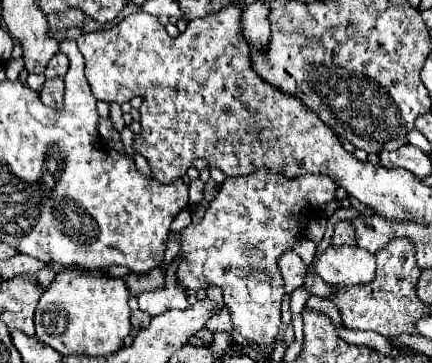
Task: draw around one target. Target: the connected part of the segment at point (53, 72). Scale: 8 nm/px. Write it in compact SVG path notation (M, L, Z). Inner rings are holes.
M58 52L58 54L48 62L44 76L46 76L48 80L50 80L50 78L64 78L66 70L68 70L68 58L66 58L62 52Z

